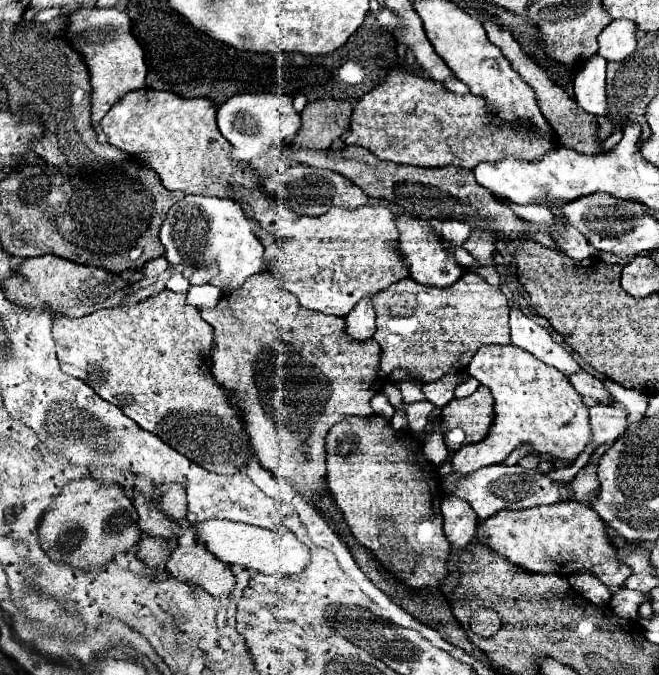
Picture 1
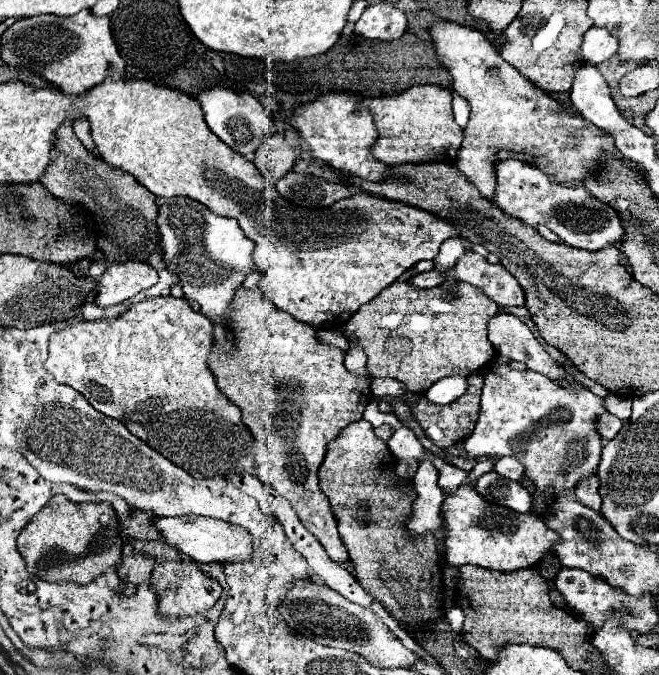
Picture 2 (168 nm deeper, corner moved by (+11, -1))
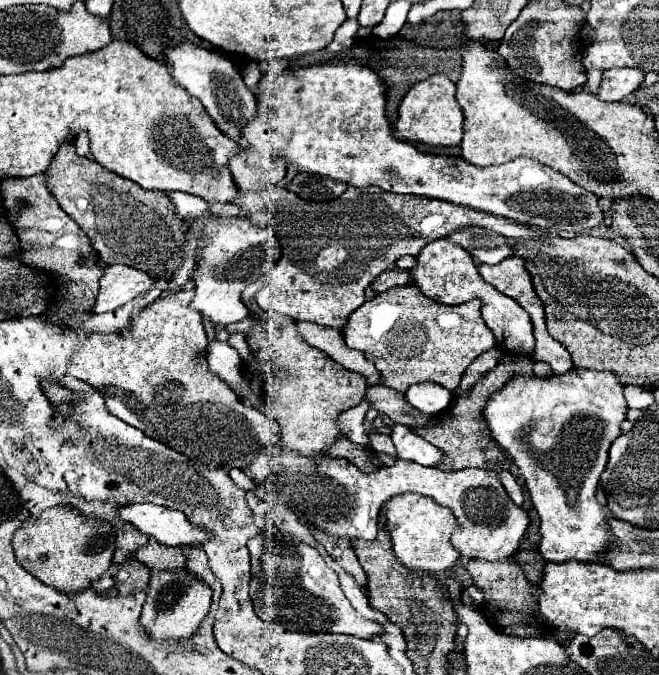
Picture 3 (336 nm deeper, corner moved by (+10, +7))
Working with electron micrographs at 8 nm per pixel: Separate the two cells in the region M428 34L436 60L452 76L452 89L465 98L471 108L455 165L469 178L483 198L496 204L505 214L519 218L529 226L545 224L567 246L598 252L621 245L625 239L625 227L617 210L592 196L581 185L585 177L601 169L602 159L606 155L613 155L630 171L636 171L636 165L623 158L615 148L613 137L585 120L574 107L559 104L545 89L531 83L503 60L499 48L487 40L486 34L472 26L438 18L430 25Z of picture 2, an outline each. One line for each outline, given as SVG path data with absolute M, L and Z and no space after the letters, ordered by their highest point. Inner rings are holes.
M442 18L436 19L436 22L430 25L428 34L436 60L439 60L452 76L452 89L465 98L471 108L471 115L464 129L464 140L455 165L466 178L469 178L483 198L493 200L496 189L495 167L497 163L510 158L537 166L558 184L564 185L582 184L590 173L596 173L601 169L602 159L606 155L613 155L630 168L630 171L636 171L636 165L623 158L615 148L613 137L609 136L609 133L601 131L595 124L585 120L585 117L579 115L574 107L559 104L548 92L545 92L545 89L538 88L521 75L517 69L503 60L499 48L487 40L486 34L470 25Z
M513 158L497 163L495 173L495 196L490 202L496 204L505 214L513 216L513 218L519 218L529 226L537 227L539 224L545 224L567 246L589 252L598 252L607 247L618 247L625 239L625 227L617 210L592 196L583 185L558 184L557 181L554 181L552 177L537 168L537 166Z

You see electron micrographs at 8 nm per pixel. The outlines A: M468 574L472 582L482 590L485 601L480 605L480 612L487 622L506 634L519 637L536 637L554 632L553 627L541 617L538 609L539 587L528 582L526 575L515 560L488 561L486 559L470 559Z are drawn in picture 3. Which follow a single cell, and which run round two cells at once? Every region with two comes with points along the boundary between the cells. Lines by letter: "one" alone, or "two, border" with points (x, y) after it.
A: one

